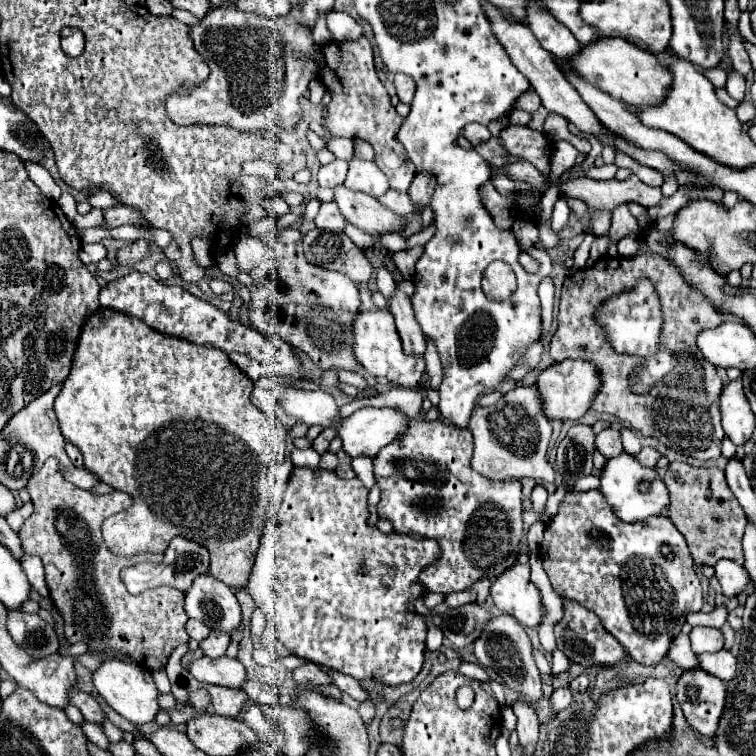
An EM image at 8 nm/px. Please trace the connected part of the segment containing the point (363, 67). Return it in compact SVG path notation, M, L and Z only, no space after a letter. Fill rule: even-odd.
M367 38L357 42L325 44L317 50L317 68L319 72L333 72L333 76L321 76L325 88L331 92L333 100L327 106L325 128L331 136L343 138L361 138L375 148L375 164L389 178L391 188L397 192L407 192L415 176L413 164L405 156L403 144L397 140L397 132L403 124L403 116L391 104L391 98L377 76L373 62L373 48Z

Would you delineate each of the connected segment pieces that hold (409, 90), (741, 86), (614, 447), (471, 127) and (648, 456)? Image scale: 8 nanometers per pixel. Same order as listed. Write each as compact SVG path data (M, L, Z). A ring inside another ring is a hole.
M397 74L394 77L394 85L396 88L397 96L401 98L401 102L409 104L415 96L415 84L413 84L413 78L405 76L405 74Z
M737 70L729 72L727 74L727 86L725 86L727 94L739 102L745 100L745 94L747 94L747 88L745 88L745 76L739 74Z
M603 430L597 434L597 450L609 460L609 456L619 456L623 452L621 434L617 430Z
M467 124L467 126L465 126L465 138L467 138L473 146L479 146L479 144L487 142L487 140L491 138L491 134L489 134L487 126L483 126L483 124Z
M643 448L643 450L639 452L637 460L641 460L641 464L645 464L645 466L651 466L651 468L655 468L655 464L657 464L659 456L661 456L661 454L659 454L655 448Z

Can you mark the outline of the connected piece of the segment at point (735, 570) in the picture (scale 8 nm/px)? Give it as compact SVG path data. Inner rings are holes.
M719 560L715 566L715 578L721 584L721 590L727 598L743 594L749 586L749 574L743 566L733 564L733 560Z

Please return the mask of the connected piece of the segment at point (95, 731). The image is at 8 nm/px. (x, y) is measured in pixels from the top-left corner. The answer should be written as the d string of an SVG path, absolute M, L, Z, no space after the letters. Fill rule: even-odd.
M83 722L81 728L83 728L85 736L89 738L89 742L93 742L95 746L99 746L99 748L103 748L103 750L109 750L109 740L107 740L105 732L103 732L99 726L89 724L89 722Z

